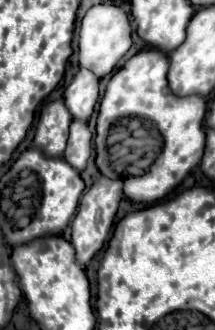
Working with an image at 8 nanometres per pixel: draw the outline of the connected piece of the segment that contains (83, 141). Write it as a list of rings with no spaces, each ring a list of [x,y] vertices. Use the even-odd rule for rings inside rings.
[[[74,119],[70,125],[70,137],[68,137],[68,147],[66,147],[64,159],[76,171],[84,171],[90,153],[92,153],[92,133],[86,123]]]

